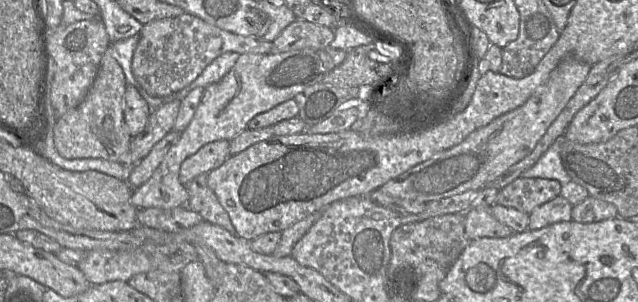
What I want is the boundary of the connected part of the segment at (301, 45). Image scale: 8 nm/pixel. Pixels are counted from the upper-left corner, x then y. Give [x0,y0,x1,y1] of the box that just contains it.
[270,20,334,53]

